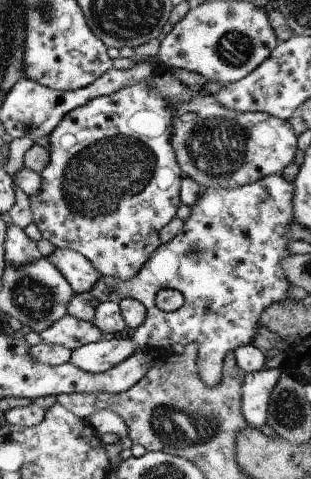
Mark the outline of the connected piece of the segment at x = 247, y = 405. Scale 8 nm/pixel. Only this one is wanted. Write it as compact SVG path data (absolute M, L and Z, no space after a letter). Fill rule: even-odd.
M263 368L253 373L246 373L241 386L241 412L249 426L263 428L268 416L268 400L279 382L281 370Z

